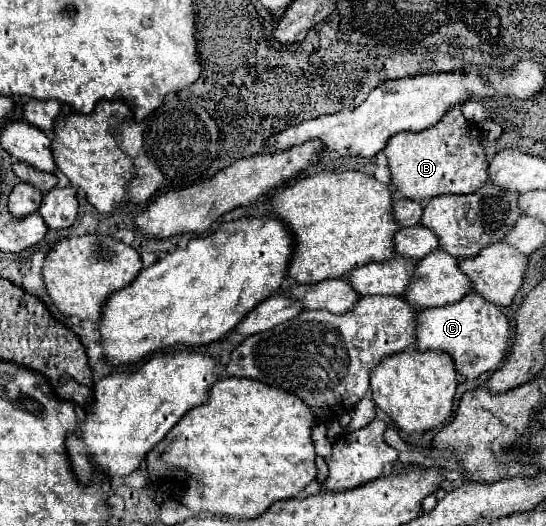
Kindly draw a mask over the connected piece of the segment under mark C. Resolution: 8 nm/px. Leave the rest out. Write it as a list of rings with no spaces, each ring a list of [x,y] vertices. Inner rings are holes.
[[[472,291],[446,307],[422,309],[416,317],[414,347],[420,351],[448,353],[456,365],[456,371],[464,379],[476,379],[478,375],[496,369],[504,359],[504,353],[510,347],[510,325],[500,307],[482,301],[482,297]]]

